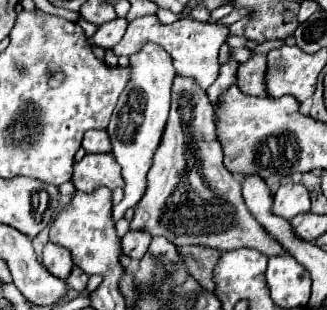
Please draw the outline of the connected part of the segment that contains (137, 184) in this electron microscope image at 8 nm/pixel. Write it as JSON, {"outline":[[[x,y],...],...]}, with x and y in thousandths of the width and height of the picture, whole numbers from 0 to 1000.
{"outline":[[[446,142],[422,174],[398,181],[404,252],[361,316],[349,368],[330,400],[330,439],[343,458],[343,497],[373,542],[379,568],[379,645],[343,671],[343,703],[367,710],[379,684],[416,665],[446,619],[446,561],[459,548],[471,484],[495,458],[495,419],[514,394],[520,361],[520,290],[538,245],[526,187],[471,142]]]}

